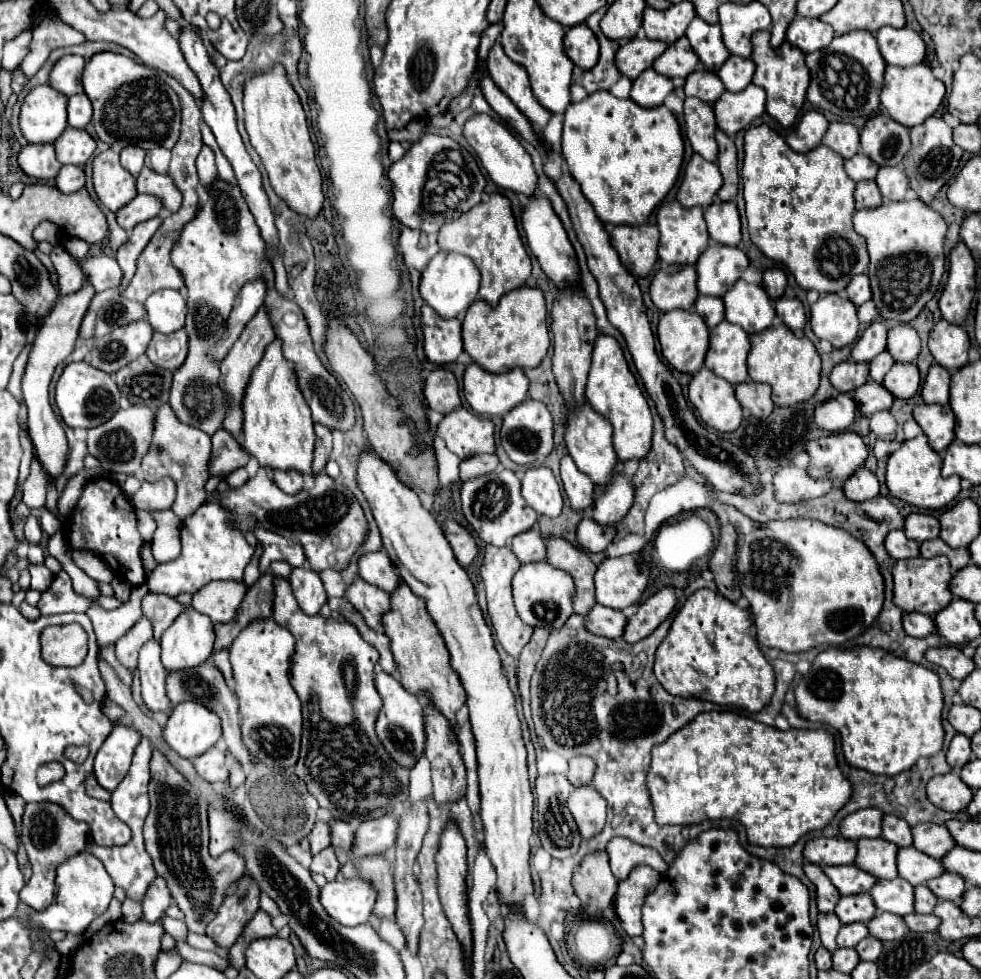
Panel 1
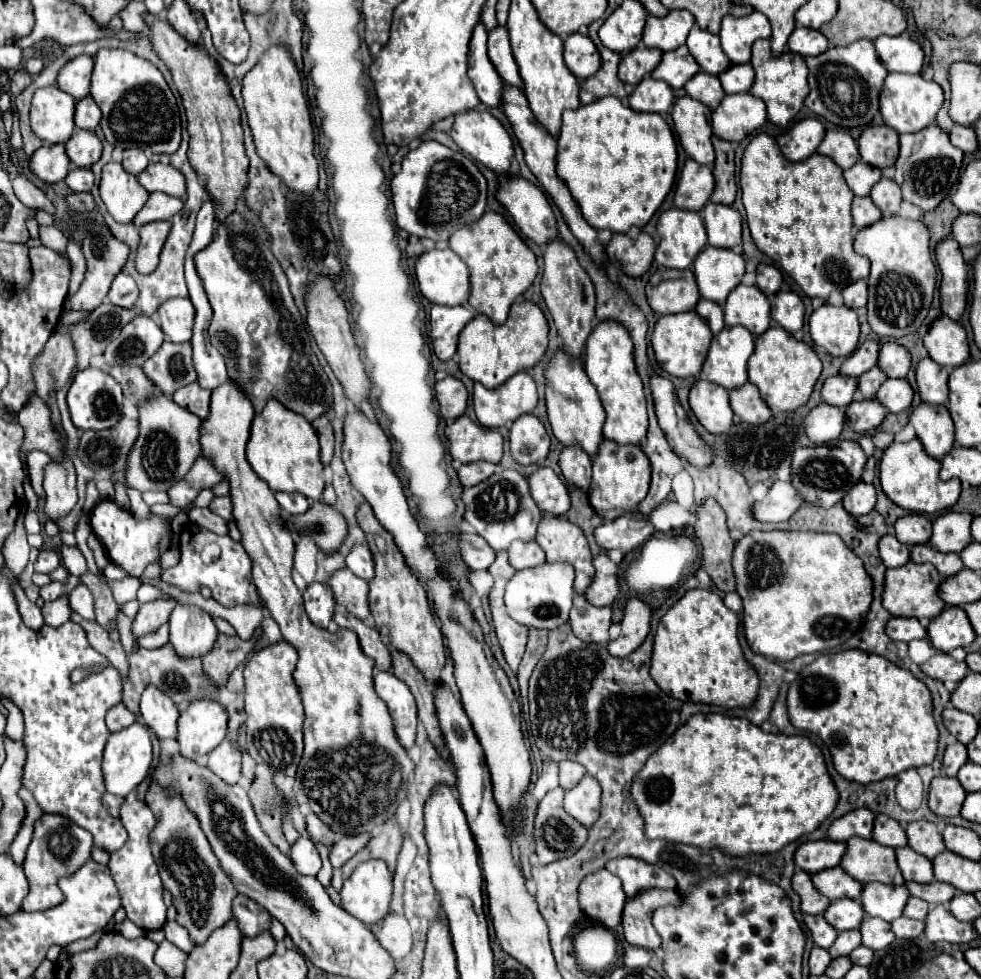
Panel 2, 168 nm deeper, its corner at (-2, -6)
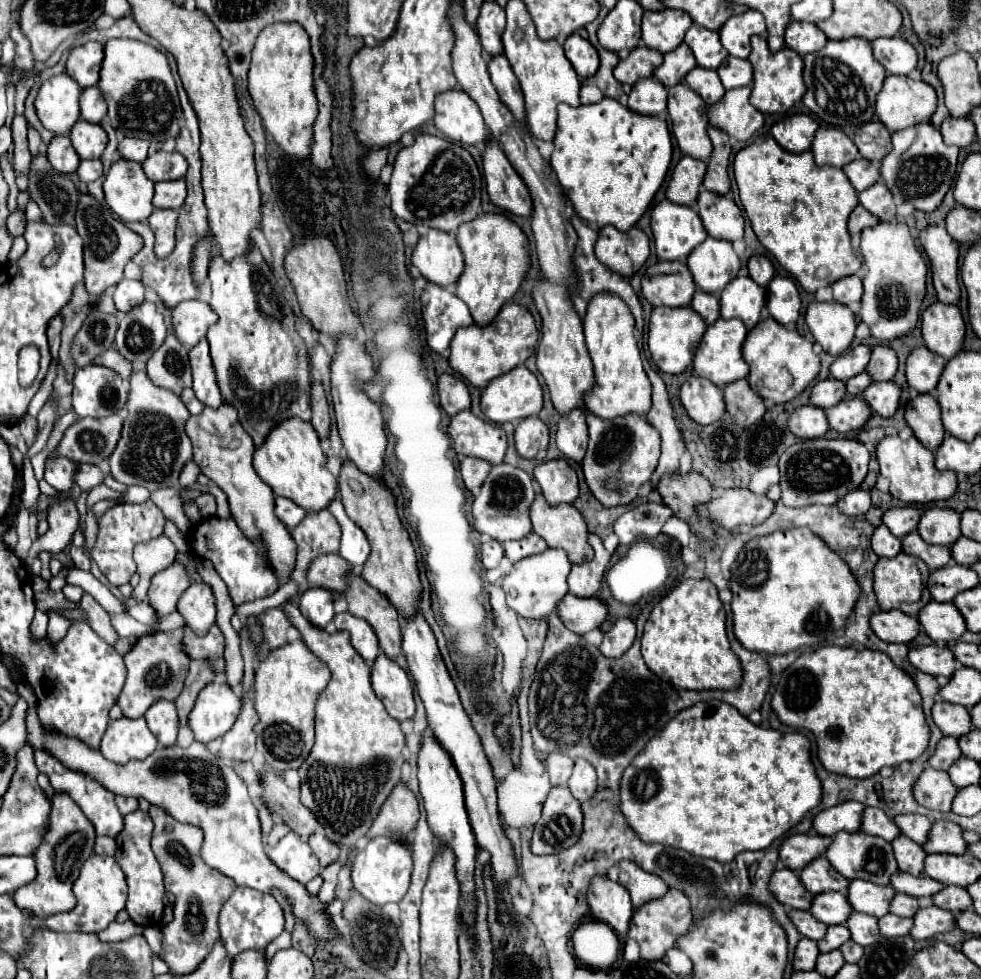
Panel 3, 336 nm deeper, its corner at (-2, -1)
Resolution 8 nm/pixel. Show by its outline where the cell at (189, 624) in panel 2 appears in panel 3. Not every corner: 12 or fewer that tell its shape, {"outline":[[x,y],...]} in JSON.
{"outline":[[192,584],[178,600],[186,628],[204,636],[216,622],[208,584]]}

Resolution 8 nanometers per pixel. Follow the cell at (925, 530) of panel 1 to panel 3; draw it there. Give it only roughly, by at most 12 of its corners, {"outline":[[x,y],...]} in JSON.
{"outline":[[892,508],[884,524],[898,538],[916,532],[920,510]]}

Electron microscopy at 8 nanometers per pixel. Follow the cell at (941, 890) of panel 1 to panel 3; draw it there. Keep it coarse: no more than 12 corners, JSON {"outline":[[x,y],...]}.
{"outline":[[896,872],[890,880],[896,892],[932,898],[944,888],[932,878]]}

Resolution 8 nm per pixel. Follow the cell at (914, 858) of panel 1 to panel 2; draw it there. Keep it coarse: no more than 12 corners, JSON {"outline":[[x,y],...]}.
{"outline":[[898,847],[906,881],[932,883],[932,861],[910,847]]}

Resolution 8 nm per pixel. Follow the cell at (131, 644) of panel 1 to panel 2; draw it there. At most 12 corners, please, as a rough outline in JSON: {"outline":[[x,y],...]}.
{"outline":[[172,599],[140,605],[132,623],[134,637],[166,623],[176,607]]}

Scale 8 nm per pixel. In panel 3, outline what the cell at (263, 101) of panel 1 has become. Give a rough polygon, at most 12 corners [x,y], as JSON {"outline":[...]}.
{"outline":[[266,26],[248,92],[264,130],[310,158],[318,104],[308,34]]}

